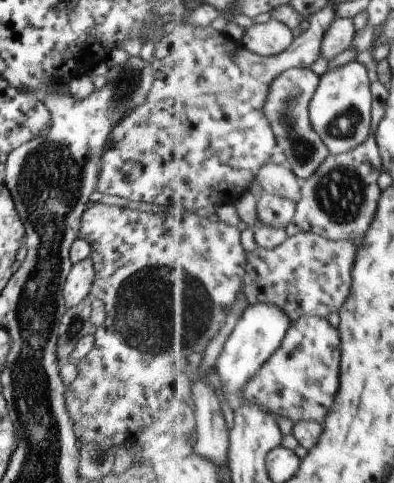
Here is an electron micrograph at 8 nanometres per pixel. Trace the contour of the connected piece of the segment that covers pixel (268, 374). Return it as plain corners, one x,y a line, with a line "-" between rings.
320,316
303,317
292,323
281,350
247,387
245,404
263,405
277,418
286,416
294,424
314,420
324,425
341,390
342,362
340,328
334,329
330,320

